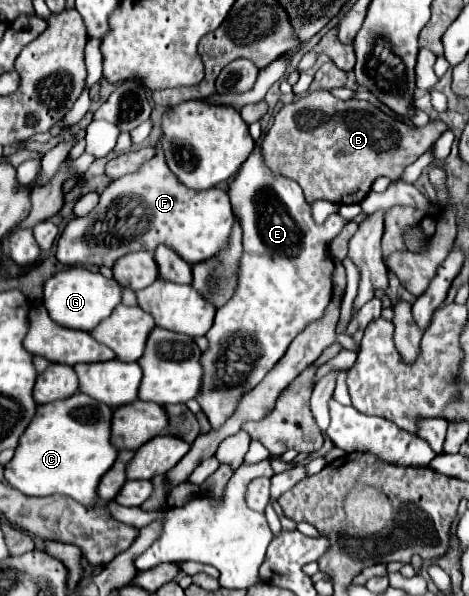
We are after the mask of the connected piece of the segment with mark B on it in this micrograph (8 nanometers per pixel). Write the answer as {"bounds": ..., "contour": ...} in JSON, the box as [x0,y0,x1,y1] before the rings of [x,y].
{"bounds":[262,89,438,205],"contour":[[[318,89],[298,97],[288,105],[282,105],[262,145],[266,161],[270,161],[270,169],[282,173],[284,177],[294,179],[302,187],[308,203],[316,199],[326,199],[338,205],[350,205],[360,203],[370,193],[370,187],[376,177],[386,175],[392,181],[400,179],[404,169],[410,163],[414,163],[430,145],[434,145],[436,139],[438,139],[438,121],[430,121],[426,127],[408,127],[398,119],[390,119],[368,101],[358,99],[342,101],[336,99],[326,89]]]}

